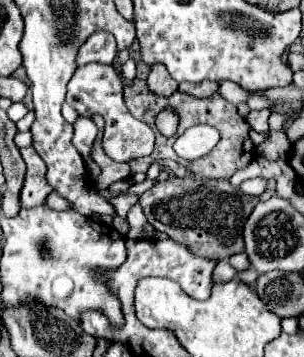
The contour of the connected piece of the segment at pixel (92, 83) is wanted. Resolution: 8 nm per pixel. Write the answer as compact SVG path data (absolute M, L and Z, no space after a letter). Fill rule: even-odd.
M107 64L79 66L73 74L73 78L69 80L67 104L71 104L81 116L89 118L93 114L101 114L105 118L101 146L109 158L117 160L117 162L127 162L133 158L149 156L153 152L155 134L145 122L141 122L129 114L127 106L123 102L121 76L113 66L107 66Z

